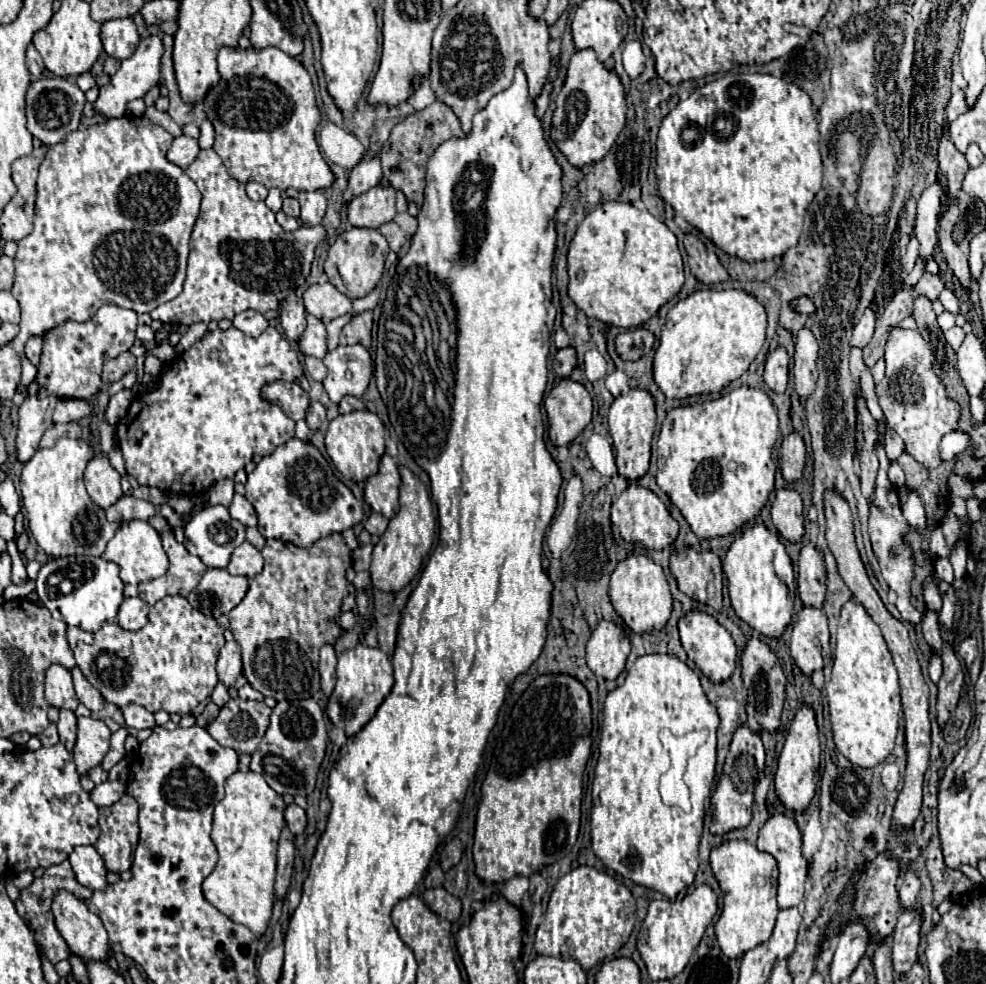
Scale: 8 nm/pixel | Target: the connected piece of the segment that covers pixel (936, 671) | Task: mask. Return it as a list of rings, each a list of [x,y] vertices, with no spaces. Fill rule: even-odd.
[[[932,653],[930,661],[928,661],[928,673],[930,673],[930,679],[936,683],[938,677],[942,675],[942,659],[940,659],[940,655]]]

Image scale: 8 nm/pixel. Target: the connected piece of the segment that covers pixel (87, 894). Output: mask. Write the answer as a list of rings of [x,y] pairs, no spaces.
[[[64,861],[64,863],[58,863],[58,865],[48,867],[42,877],[34,879],[30,887],[26,887],[26,889],[20,891],[20,897],[18,897],[18,901],[16,901],[18,915],[30,925],[38,947],[42,949],[42,953],[48,957],[48,961],[50,961],[52,965],[56,965],[58,961],[70,957],[70,949],[68,949],[66,941],[62,939],[62,935],[58,933],[58,929],[56,929],[56,925],[54,925],[54,915],[52,915],[52,909],[50,909],[50,907],[52,907],[52,899],[56,897],[56,893],[58,893],[60,889],[70,891],[70,893],[72,893],[74,897],[78,897],[80,901],[88,901],[88,899],[92,897],[92,891],[90,891],[88,887],[76,883],[76,877],[74,877],[74,873],[72,873],[70,863]]]

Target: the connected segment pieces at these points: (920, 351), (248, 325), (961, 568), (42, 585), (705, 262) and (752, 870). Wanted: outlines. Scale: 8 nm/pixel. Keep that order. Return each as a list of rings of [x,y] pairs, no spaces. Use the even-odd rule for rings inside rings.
[[[892,327],[884,361],[886,377],[876,385],[876,393],[886,419],[890,427],[904,439],[906,453],[910,453],[926,469],[936,469],[942,463],[938,455],[938,443],[946,433],[958,429],[960,405],[946,393],[946,387],[934,373],[934,355],[918,331]]]
[[[244,311],[244,313],[238,313],[234,319],[232,319],[232,325],[236,329],[240,329],[244,335],[250,335],[250,337],[258,337],[266,327],[268,327],[268,321],[262,313],[258,311]]]
[[[960,540],[956,544],[954,553],[950,555],[950,561],[952,561],[952,567],[954,567],[955,579],[963,578],[966,575],[966,564],[969,557],[967,543]]]
[[[80,557],[76,563],[66,563],[62,559],[52,559],[42,565],[36,577],[36,591],[40,601],[50,609],[54,619],[64,621],[70,627],[80,627],[84,631],[98,631],[104,623],[114,623],[118,607],[124,599],[124,583],[120,579],[120,567],[116,563],[104,561],[100,557]],[[62,573],[72,583],[70,593],[60,593],[60,585],[50,585],[50,575]]]
[[[686,235],[684,237],[684,247],[688,253],[688,265],[692,275],[704,283],[704,285],[714,285],[722,283],[728,279],[728,271],[722,267],[718,257],[706,249],[700,237],[696,235]]]
[[[726,841],[712,849],[710,863],[714,877],[724,893],[722,913],[716,929],[716,941],[722,953],[730,959],[740,959],[748,949],[770,939],[778,905],[776,905],[776,859],[772,855],[756,851],[756,845],[748,841]]]

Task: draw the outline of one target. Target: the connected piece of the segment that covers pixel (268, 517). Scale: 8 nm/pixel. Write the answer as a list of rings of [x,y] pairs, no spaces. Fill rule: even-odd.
[[[296,437],[280,445],[272,455],[266,455],[248,475],[248,501],[258,513],[258,529],[264,531],[264,539],[280,539],[298,547],[310,547],[314,541],[326,535],[342,533],[360,523],[364,517],[362,503],[336,477],[330,461],[326,461],[318,447],[314,447],[310,441],[302,441]]]

